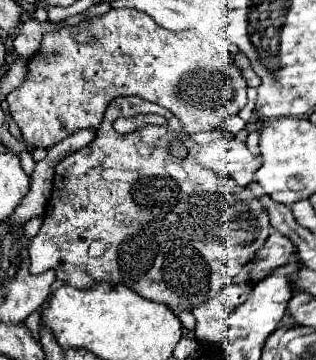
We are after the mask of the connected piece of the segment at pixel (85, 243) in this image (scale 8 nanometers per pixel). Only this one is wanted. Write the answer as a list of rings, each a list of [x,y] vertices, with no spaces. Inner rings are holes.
[[[134,96],[114,98],[104,114],[104,122],[96,130],[94,142],[70,154],[54,170],[54,188],[46,218],[30,242],[30,272],[42,274],[54,268],[60,280],[76,288],[90,288],[94,282],[126,284],[140,296],[162,302],[174,312],[198,306],[216,296],[264,244],[270,234],[270,224],[258,222],[254,242],[222,242],[222,238],[218,238],[218,218],[222,218],[222,190],[226,190],[228,178],[220,178],[216,172],[202,168],[194,154],[196,144],[166,108]],[[138,114],[158,114],[166,124],[146,126],[130,134],[114,132],[112,122],[116,118]],[[176,140],[188,148],[186,158],[170,154],[170,144]]]

